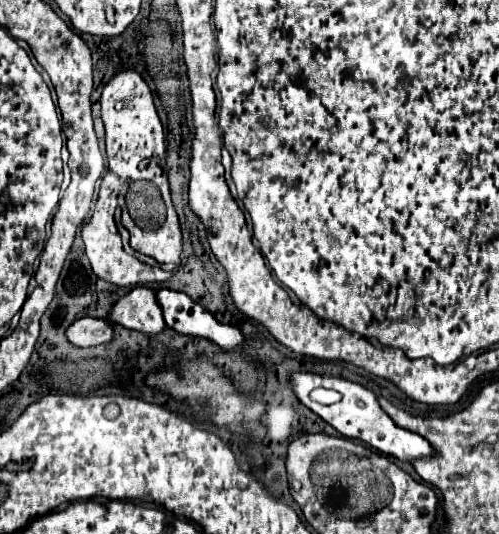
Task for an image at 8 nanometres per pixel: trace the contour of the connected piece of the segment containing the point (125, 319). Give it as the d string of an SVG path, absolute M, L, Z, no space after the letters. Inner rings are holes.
M135 287L125 297L121 297L113 305L109 319L145 335L159 335L167 327L155 291L149 287Z

